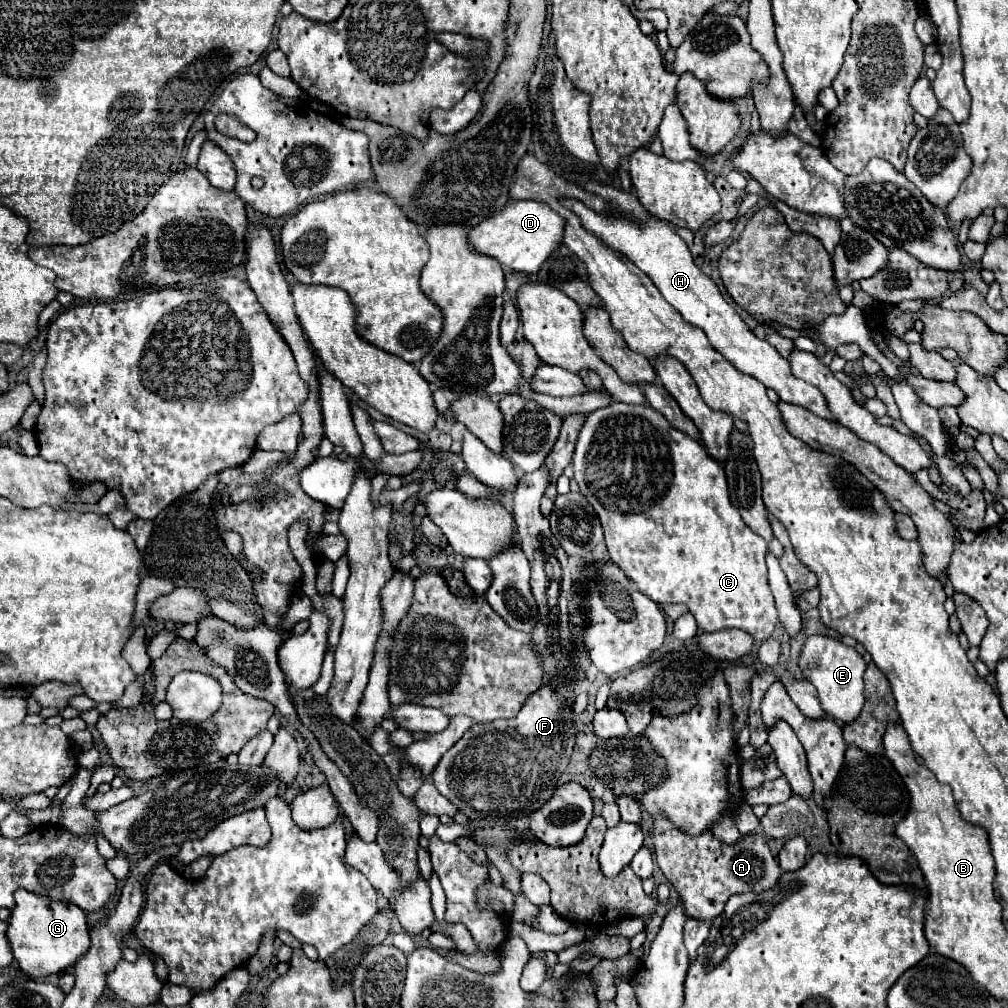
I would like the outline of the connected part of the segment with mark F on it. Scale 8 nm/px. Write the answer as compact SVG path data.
M543 686L527 698L517 718L473 724L431 774L435 788L471 820L507 822L529 816L553 796L557 780L569 764L575 746L571 702L571 694L557 698Z

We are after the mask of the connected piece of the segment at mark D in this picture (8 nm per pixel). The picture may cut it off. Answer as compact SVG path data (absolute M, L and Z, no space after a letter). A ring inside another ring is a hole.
M519 200L509 202L507 208L475 226L469 232L469 246L477 254L495 258L507 272L537 274L541 262L545 262L545 258L561 244L561 230L563 218L551 206L537 200Z

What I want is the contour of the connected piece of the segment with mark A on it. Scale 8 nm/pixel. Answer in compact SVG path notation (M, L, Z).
M661 812L653 816L653 846L661 872L675 886L685 912L697 920L711 920L719 916L727 900L735 894L761 894L763 890L769 890L775 886L781 872L765 836L749 834L743 842L727 846L719 842L709 830L703 830L697 836L689 836L673 822L669 822L669 818L665 818Z

